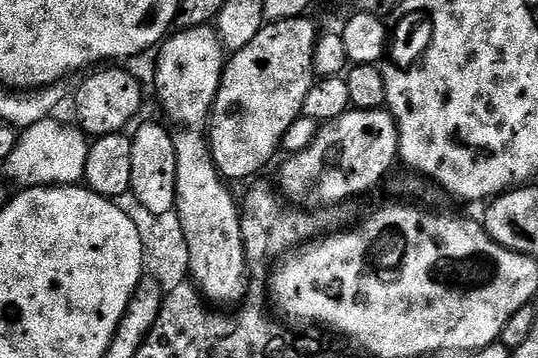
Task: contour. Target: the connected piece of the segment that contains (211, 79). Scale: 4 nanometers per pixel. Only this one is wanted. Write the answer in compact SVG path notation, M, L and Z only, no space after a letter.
M198 24L181 28L166 37L157 53L155 89L161 93L170 116L185 126L204 127L210 121L226 65L227 47L212 25Z

